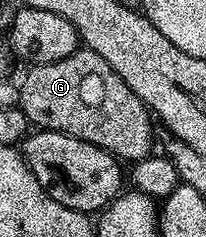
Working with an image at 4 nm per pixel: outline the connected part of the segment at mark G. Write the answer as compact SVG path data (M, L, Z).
M86 48L74 50L65 60L57 60L53 64L32 65L31 70L21 78L19 88L19 109L25 112L28 123L41 130L52 130L73 136L77 140L85 140L89 144L97 144L102 150L114 154L116 158L127 164L140 162L142 158L152 157L155 146L155 130L151 127L153 115L147 105L97 56L97 52Z

